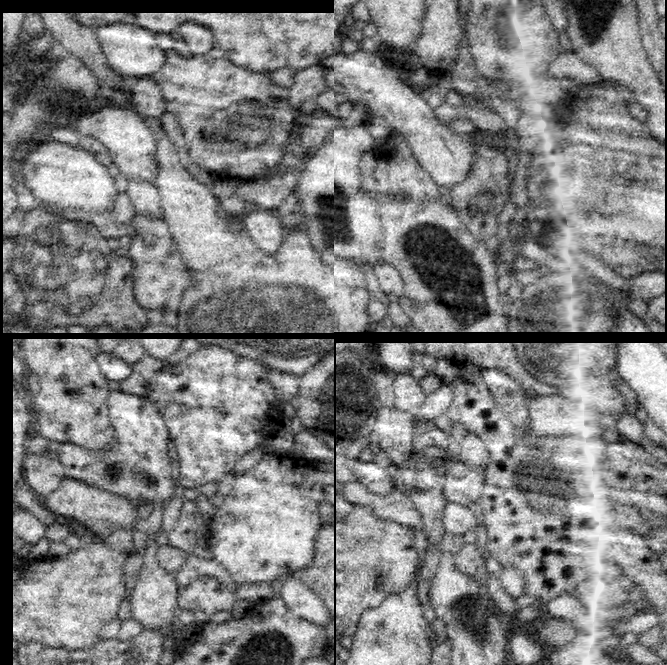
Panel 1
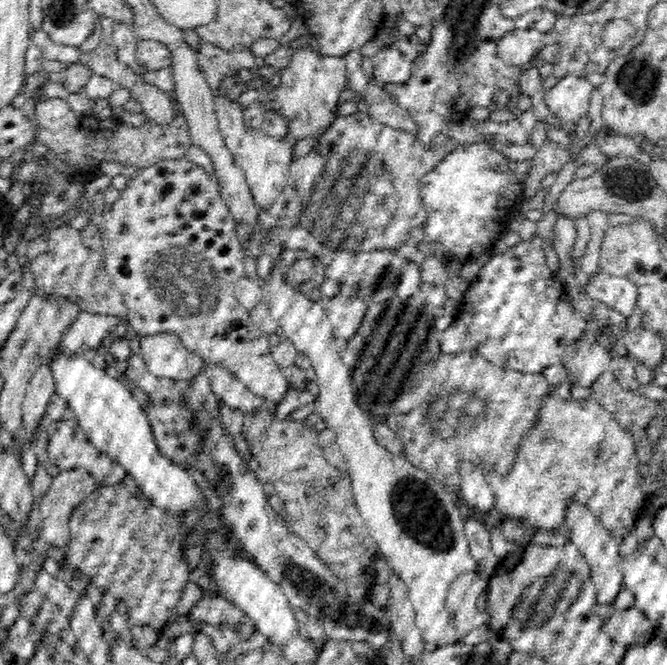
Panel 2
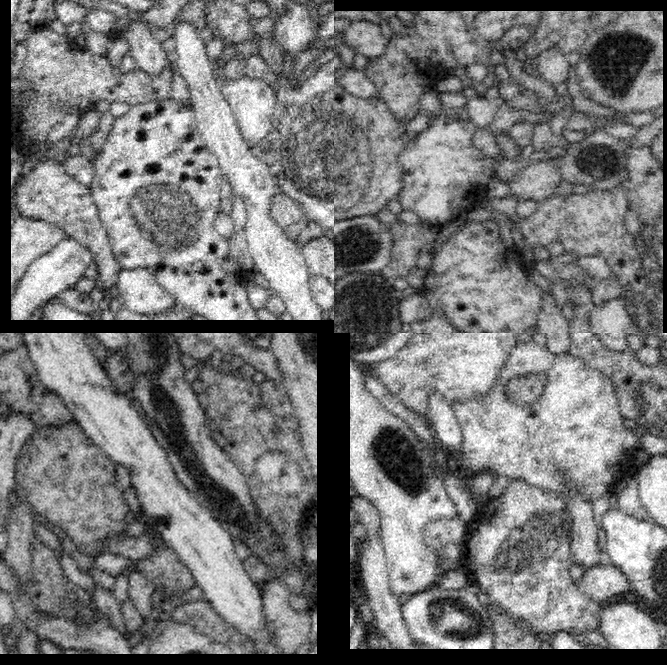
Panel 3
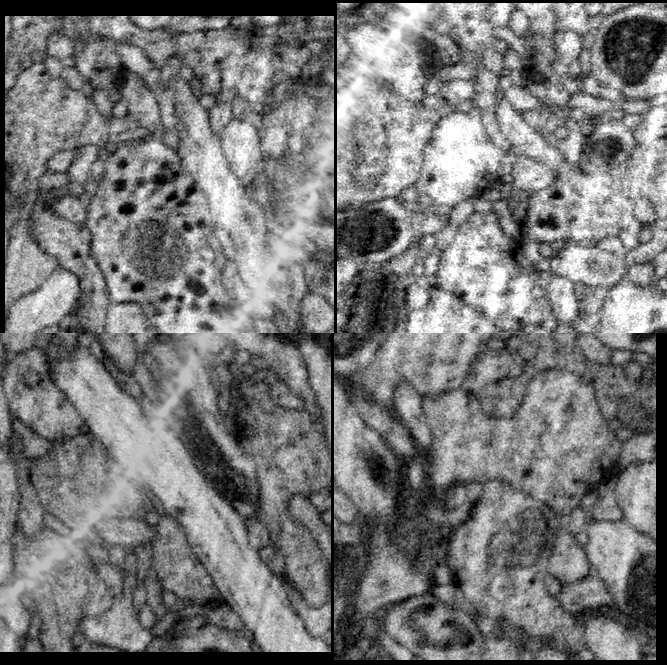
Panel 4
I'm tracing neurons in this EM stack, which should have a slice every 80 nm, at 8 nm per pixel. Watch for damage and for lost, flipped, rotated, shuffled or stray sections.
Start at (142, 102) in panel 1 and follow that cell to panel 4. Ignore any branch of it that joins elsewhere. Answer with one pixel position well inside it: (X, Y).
(589, 593)

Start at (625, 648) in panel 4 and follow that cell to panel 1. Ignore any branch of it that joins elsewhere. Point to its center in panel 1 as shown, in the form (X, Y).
(131, 49)

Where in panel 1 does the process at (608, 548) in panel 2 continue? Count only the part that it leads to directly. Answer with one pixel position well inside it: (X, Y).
(276, 313)

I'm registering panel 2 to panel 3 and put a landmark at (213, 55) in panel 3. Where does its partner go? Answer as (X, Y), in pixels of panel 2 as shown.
(224, 117)

